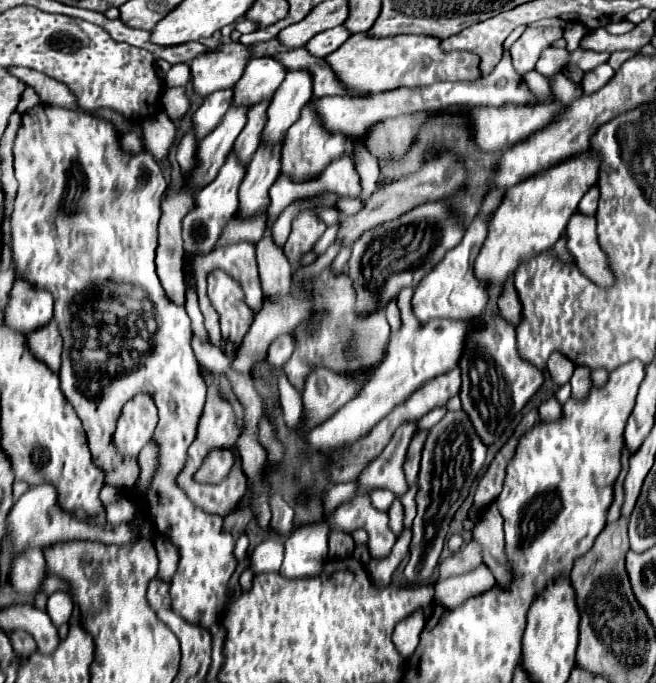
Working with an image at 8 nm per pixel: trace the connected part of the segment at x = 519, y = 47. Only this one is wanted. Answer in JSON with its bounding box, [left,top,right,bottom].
[509,28,563,74]

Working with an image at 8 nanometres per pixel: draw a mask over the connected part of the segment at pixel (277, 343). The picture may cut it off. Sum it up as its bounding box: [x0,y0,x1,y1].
[267,336,295,368]

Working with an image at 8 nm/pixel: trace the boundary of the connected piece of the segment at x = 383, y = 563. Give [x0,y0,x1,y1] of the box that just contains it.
[367,529,412,588]

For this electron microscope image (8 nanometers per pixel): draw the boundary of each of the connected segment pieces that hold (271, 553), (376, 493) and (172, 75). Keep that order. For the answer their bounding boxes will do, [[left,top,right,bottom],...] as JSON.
[[251,540,283,572],[369,488,395,510],[167,64,189,86]]

